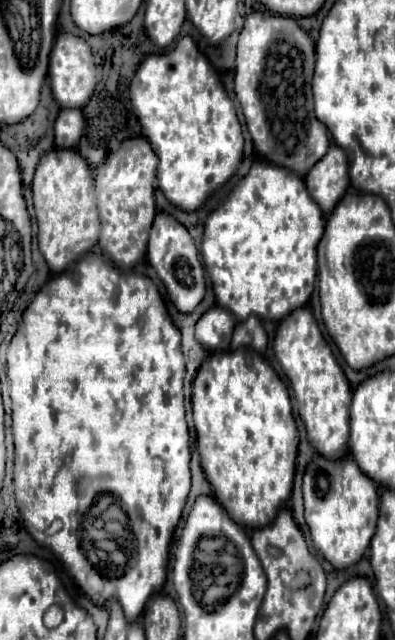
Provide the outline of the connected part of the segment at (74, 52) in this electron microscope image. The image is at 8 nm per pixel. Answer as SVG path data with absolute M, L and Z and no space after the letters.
M59 32L49 58L49 82L53 96L61 108L83 108L89 102L97 86L97 66L85 40L77 38L75 34Z

